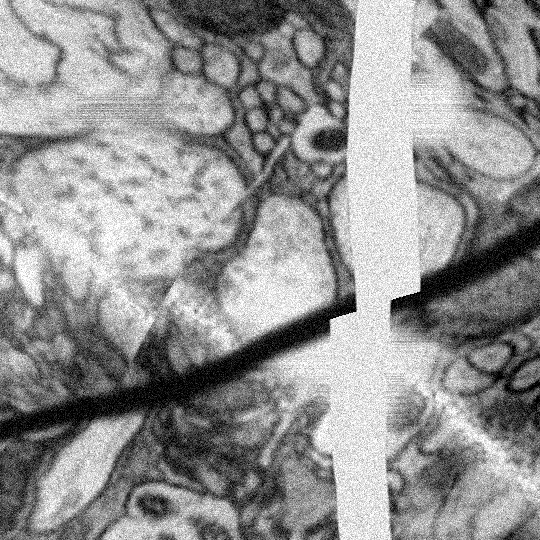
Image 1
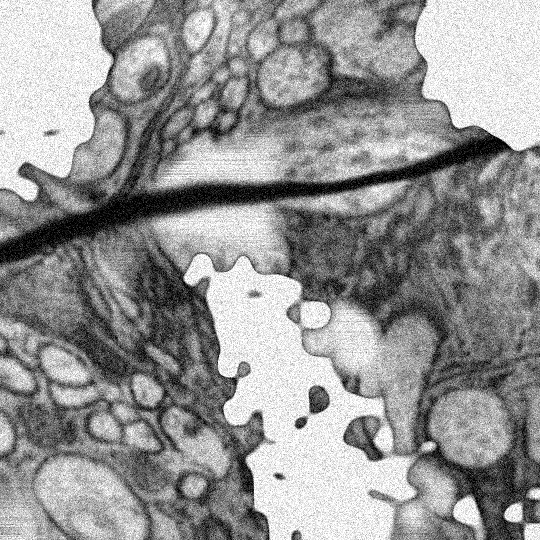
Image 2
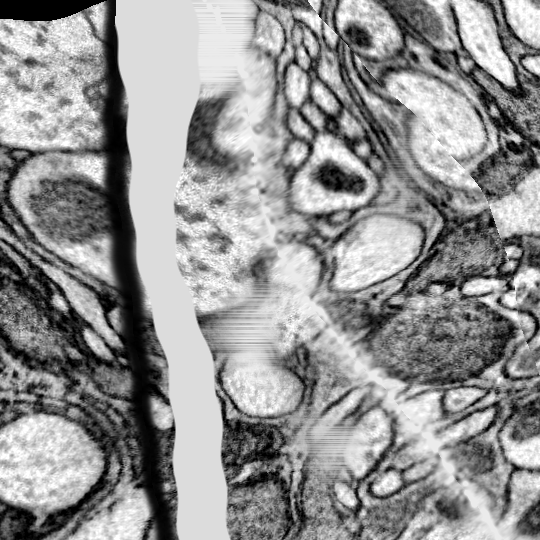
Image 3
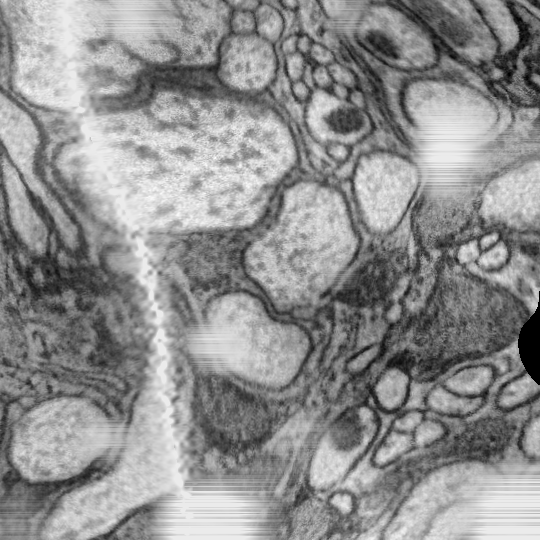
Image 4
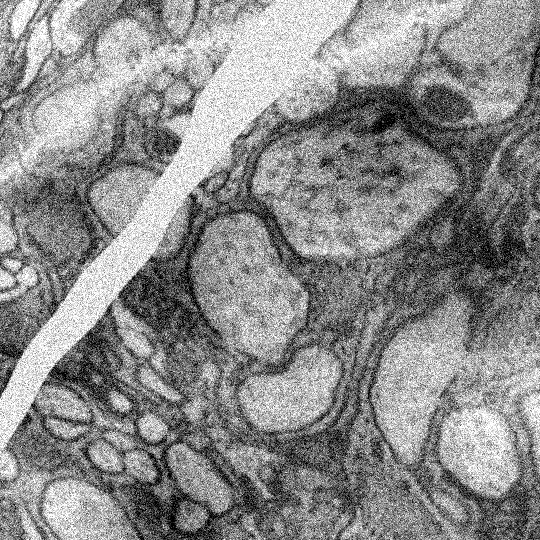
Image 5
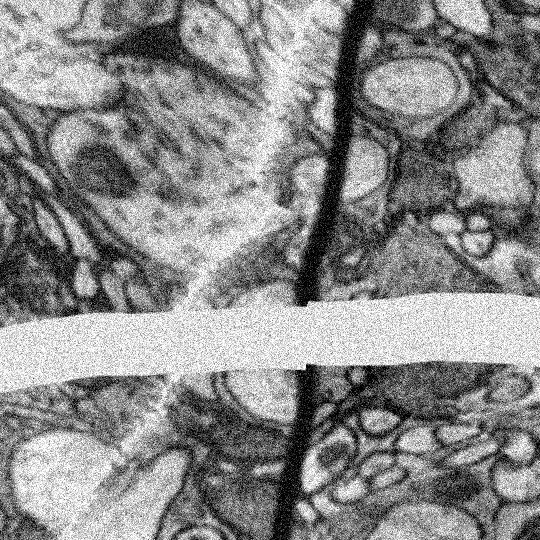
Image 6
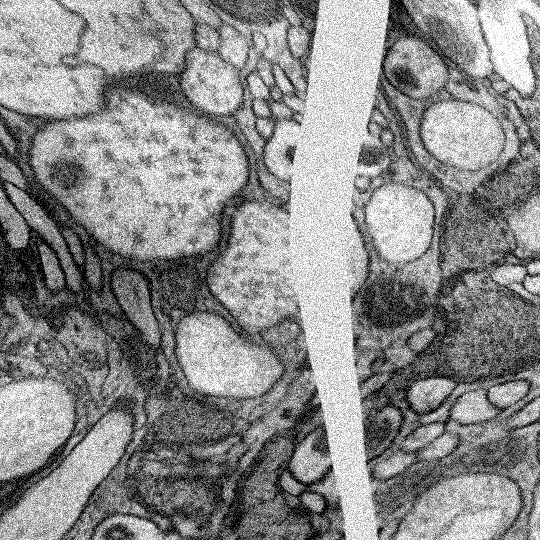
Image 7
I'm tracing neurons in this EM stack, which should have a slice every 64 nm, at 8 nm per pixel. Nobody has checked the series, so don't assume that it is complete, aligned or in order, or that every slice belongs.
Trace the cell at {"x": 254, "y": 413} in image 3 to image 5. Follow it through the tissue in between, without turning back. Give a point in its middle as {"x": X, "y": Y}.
{"x": 278, "y": 403}

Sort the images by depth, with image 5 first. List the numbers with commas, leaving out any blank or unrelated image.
5, 2, 4, 1, 7, 6, 3

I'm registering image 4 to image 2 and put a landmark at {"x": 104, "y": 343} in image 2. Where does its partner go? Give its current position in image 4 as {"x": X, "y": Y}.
{"x": 430, "y": 351}

